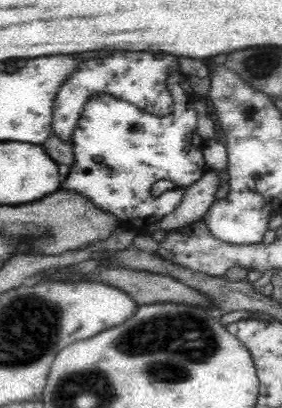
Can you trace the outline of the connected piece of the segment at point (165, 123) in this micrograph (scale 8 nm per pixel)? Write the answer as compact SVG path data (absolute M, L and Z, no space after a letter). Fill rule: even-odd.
M179 69L169 70L166 87L172 93L174 106L171 113L160 116L149 114L138 106L107 93L93 94L93 97L83 106L83 112L72 132L74 165L63 179L61 188L71 189L86 196L99 209L110 212L123 225L137 230L160 222L165 216L175 212L187 189L199 182L209 170L203 154L205 141L196 133L198 109L194 97L181 87L182 82L183 74ZM158 180L173 182L173 188L155 197L151 195L151 186Z

